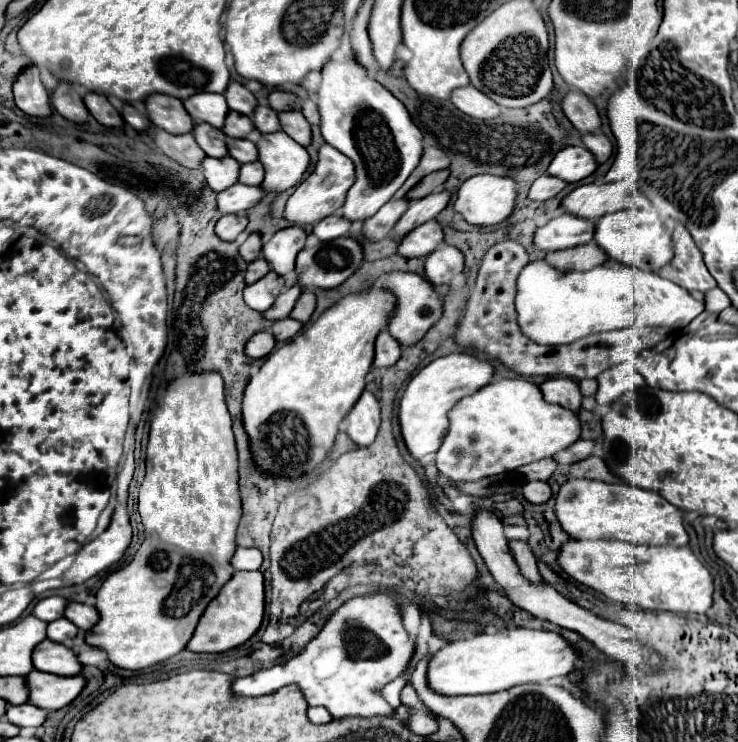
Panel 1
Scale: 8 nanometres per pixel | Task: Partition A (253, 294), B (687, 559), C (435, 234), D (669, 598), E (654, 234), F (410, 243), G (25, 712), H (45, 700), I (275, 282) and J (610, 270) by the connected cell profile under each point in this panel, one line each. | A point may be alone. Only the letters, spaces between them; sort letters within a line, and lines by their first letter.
A I
B D
C F
E
G
H
J

